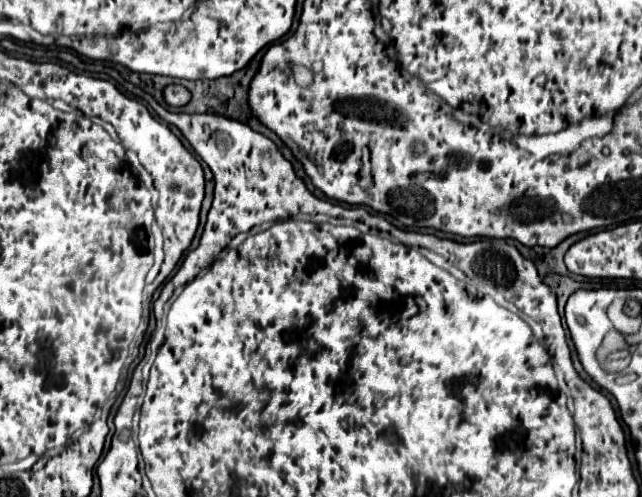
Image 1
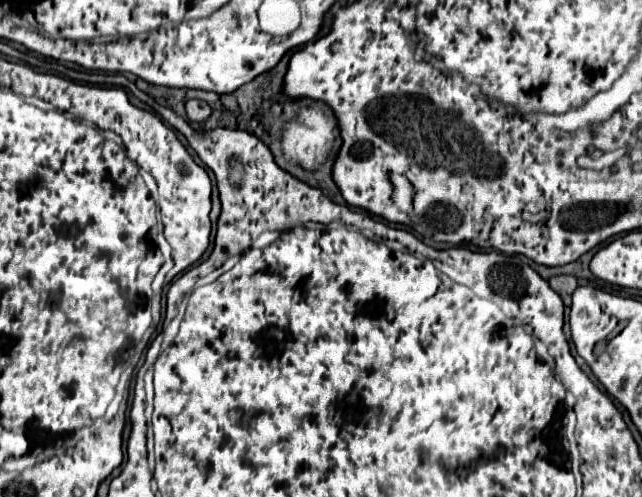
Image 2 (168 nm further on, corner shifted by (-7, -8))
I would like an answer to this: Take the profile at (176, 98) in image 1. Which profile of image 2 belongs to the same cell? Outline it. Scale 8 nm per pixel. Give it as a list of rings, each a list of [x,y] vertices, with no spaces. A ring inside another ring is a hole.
[[[189,100],[185,104],[185,108],[187,108],[189,120],[193,120],[193,122],[205,122],[211,116],[211,106],[203,100]]]

